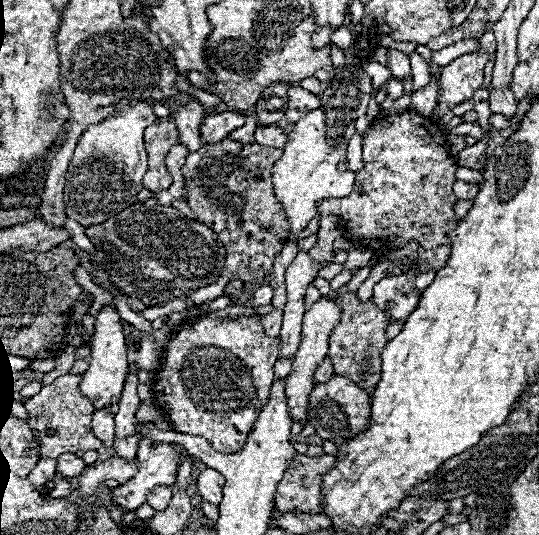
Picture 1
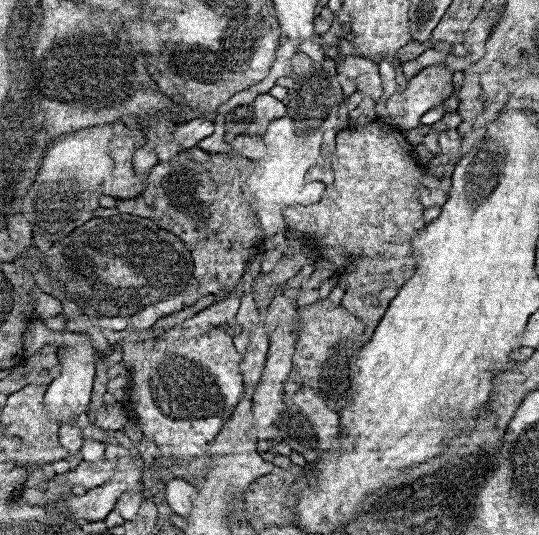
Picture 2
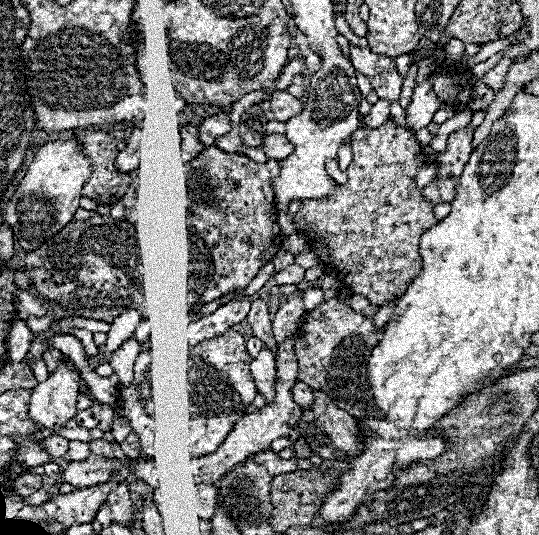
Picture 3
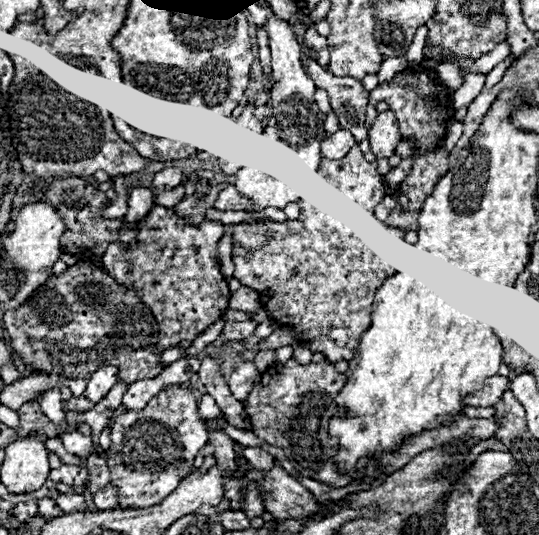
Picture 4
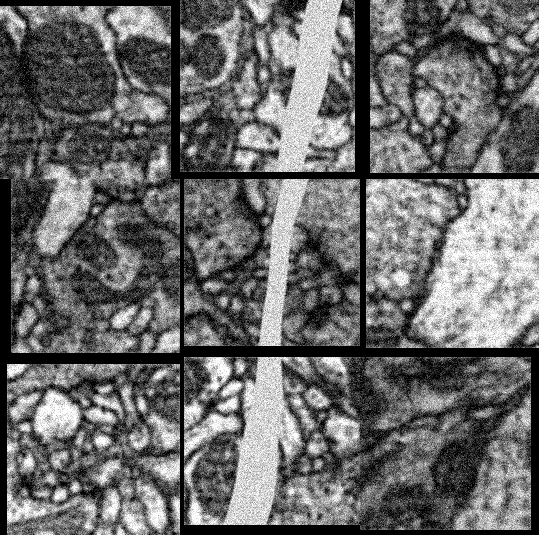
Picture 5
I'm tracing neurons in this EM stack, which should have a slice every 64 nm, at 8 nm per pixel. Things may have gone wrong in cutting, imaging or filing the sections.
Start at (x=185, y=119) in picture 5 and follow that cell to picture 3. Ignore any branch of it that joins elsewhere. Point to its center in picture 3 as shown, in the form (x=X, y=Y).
(x=218, y=126)

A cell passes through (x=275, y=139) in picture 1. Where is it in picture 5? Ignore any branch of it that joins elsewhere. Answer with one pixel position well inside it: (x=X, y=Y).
(x=261, y=138)

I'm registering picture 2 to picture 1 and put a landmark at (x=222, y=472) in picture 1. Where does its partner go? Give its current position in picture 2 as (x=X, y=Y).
(x=189, y=481)

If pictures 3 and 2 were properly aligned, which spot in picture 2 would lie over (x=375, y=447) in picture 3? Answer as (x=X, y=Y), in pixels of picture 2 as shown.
(x=360, y=448)

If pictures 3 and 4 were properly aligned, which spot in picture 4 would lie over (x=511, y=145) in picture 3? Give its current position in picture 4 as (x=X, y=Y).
(x=480, y=176)

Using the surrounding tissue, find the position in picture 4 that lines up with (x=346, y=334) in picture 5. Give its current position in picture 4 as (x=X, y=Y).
(x=292, y=397)

